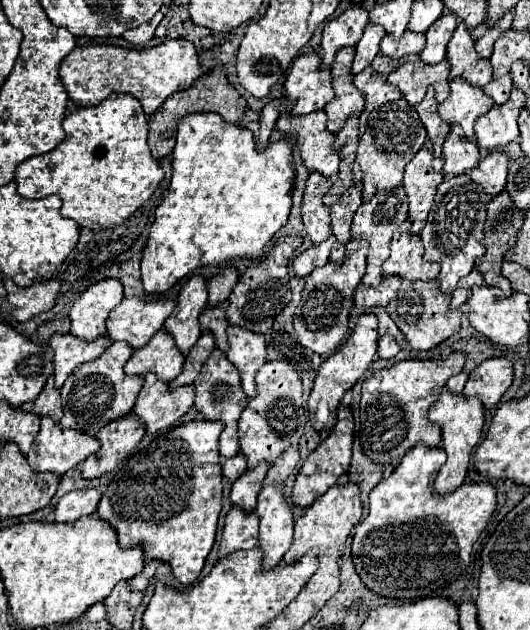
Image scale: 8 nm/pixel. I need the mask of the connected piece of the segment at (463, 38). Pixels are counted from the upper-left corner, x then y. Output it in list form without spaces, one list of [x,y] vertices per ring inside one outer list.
[[[460,23],[448,43],[446,59],[452,65],[450,79],[464,77],[472,85],[484,87],[492,79],[492,65],[488,59],[480,59],[474,49],[474,39],[470,37],[464,23]]]

